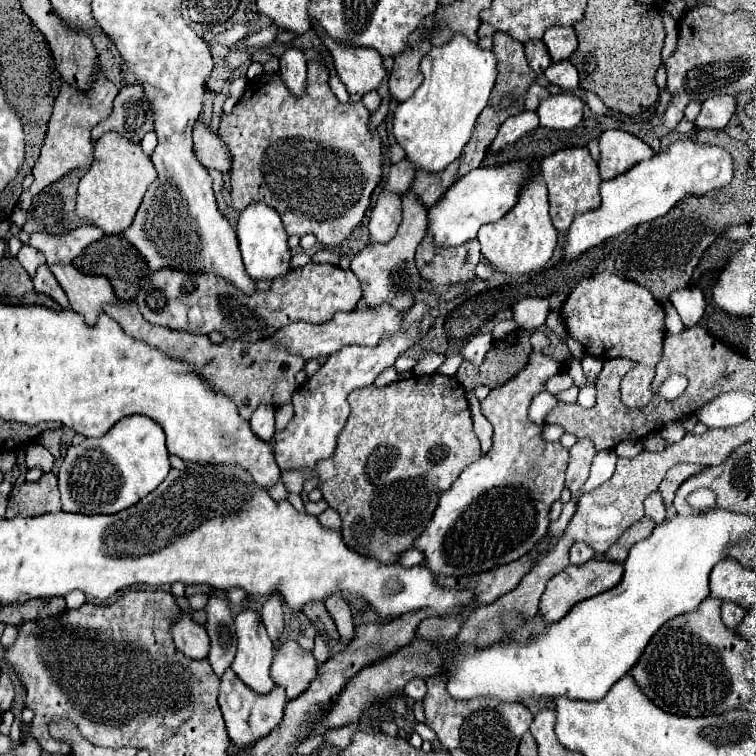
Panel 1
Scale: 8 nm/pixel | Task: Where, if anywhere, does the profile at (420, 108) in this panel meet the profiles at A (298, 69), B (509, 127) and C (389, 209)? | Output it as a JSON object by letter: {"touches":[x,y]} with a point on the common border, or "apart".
{"A":"apart","B":"apart","C":"apart"}

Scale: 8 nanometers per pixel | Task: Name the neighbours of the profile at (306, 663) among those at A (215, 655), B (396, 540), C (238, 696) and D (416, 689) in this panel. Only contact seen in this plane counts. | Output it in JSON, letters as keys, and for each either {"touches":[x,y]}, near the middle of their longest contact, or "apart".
{"A":"apart","B":"apart","C":{"touches":[284,689]},"D":"apart"}

